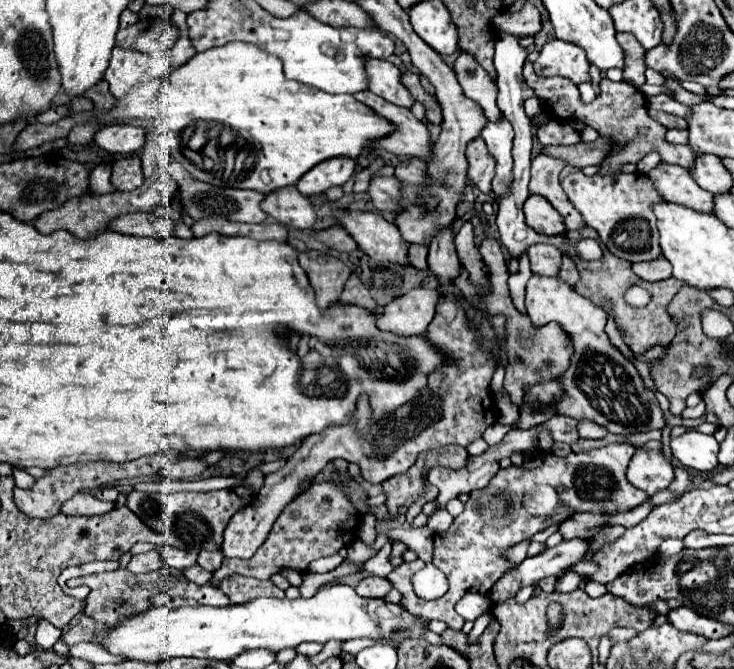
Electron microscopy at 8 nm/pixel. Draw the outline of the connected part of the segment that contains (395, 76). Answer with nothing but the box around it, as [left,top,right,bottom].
[366,59,414,109]

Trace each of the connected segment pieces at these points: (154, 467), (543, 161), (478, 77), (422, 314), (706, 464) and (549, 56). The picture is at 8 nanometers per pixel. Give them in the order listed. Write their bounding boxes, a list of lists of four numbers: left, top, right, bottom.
[[14,455,158,519],[530,155,586,229],[454,53,500,121],[376,287,438,337],[670,431,718,471],[534,39,590,85]]

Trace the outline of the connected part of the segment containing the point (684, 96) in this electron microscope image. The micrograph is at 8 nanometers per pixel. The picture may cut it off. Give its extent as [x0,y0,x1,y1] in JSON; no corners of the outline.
[668,81,714,105]

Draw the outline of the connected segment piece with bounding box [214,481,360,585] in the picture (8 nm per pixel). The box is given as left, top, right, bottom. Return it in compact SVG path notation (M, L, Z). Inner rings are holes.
M332 481L312 483L306 493L298 495L298 499L294 499L284 507L284 511L276 519L276 525L272 527L272 533L268 535L266 549L260 547L256 557L248 561L236 561L236 559L224 561L222 567L214 571L214 585L218 585L224 577L228 577L228 573L240 573L254 579L270 579L274 573L280 573L284 569L306 573L308 565L314 559L334 555L342 547L348 547L352 541L356 541L358 523L360 523L360 511L354 507L342 485Z

